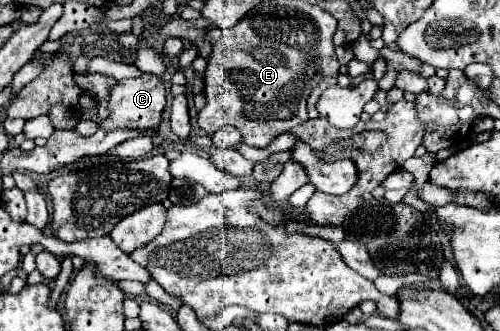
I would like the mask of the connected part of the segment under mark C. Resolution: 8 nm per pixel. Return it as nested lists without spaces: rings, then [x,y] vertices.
[[[158,75],[122,79],[122,105],[108,105],[104,129],[156,129],[166,105],[166,87]]]

